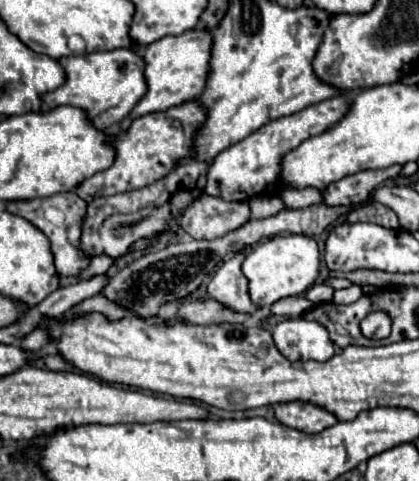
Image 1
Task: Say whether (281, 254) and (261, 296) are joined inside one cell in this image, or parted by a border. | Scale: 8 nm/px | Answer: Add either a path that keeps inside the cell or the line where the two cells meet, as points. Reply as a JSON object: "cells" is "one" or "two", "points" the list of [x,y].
{"cells":"one","points":[[272,273]]}

